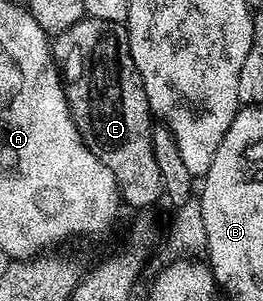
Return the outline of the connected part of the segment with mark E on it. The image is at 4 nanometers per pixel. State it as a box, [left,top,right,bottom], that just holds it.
[51,18,165,210]

